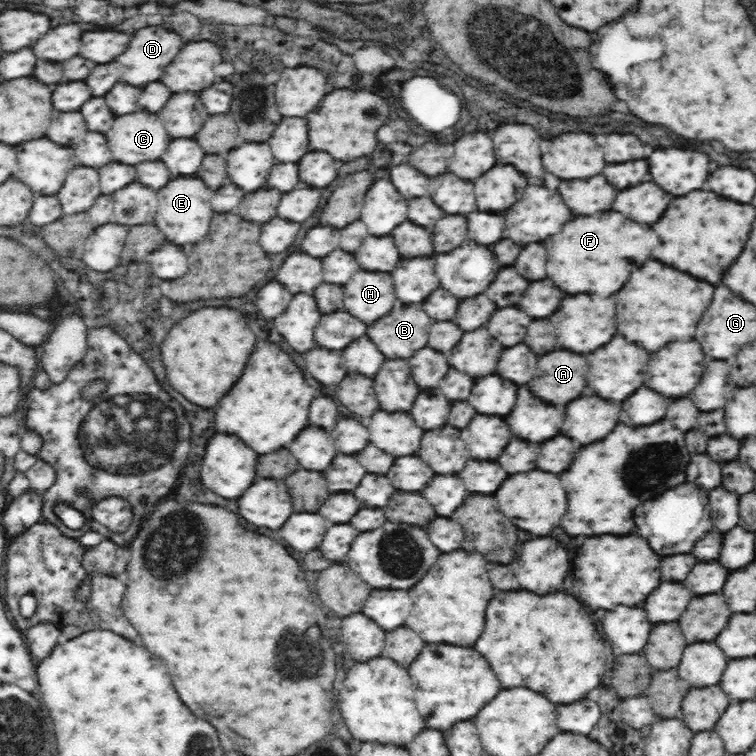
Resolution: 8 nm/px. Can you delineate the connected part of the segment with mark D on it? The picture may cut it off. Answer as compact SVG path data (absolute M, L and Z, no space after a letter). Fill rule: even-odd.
M148 26L136 32L124 54L116 58L122 80L132 86L142 86L164 76L164 68L176 58L182 48L182 38L166 32L160 26Z

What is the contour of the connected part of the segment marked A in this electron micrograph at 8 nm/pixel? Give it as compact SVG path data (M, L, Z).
M568 350L550 352L538 360L538 368L542 374L528 382L534 396L552 404L568 404L582 394L588 370L582 354Z

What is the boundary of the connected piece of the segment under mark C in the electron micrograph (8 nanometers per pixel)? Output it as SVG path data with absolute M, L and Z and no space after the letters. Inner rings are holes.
M136 112L116 118L110 132L106 132L106 140L112 160L122 164L158 160L172 142L158 114L150 112Z

